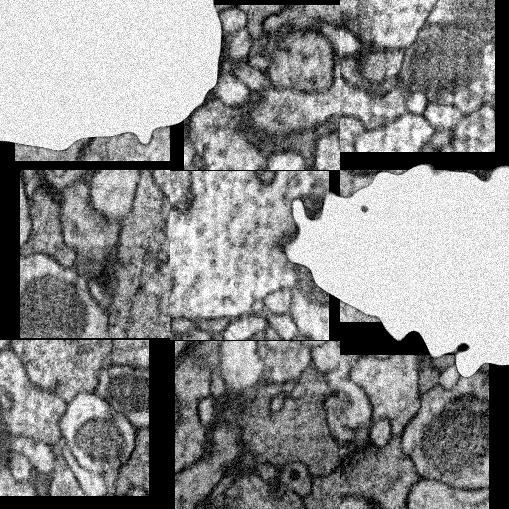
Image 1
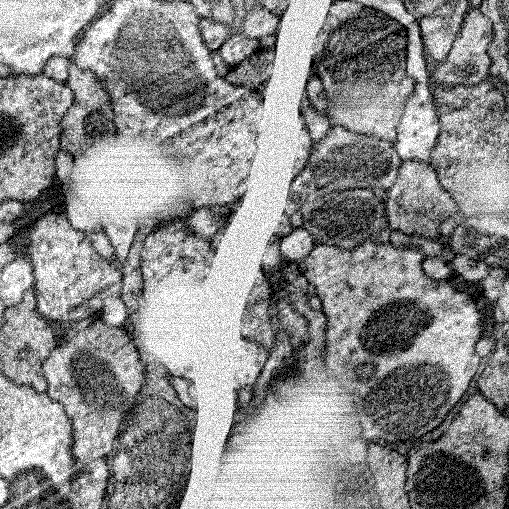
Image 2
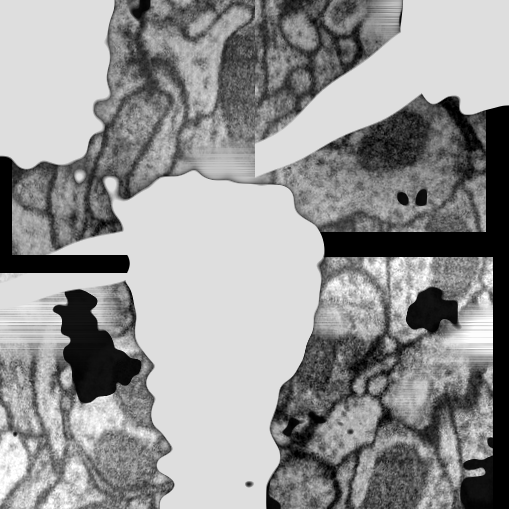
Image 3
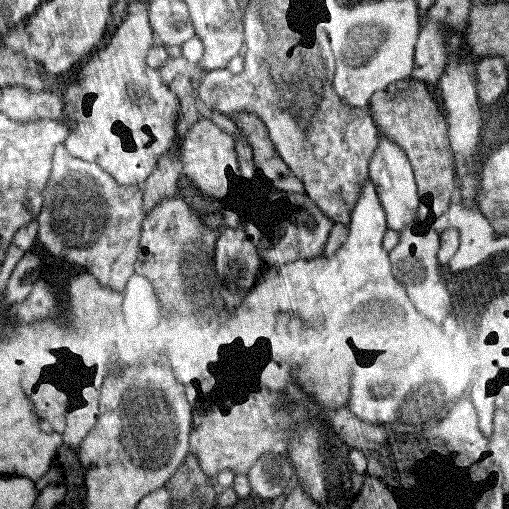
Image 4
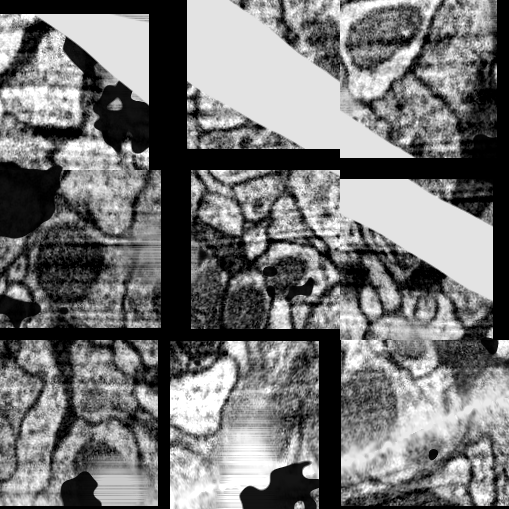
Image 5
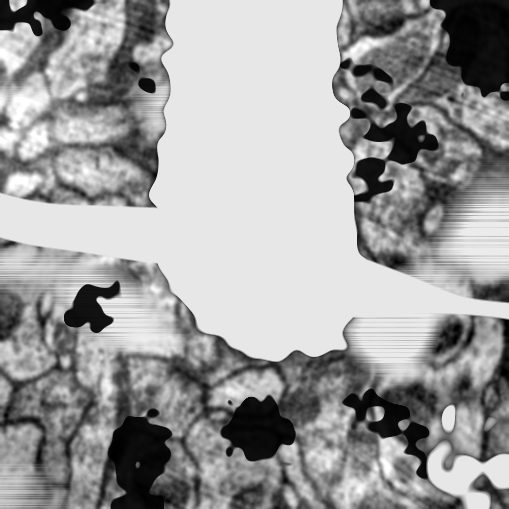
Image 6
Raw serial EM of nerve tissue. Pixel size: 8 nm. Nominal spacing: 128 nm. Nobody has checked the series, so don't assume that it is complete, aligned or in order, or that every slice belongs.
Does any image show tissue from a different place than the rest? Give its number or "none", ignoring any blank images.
none

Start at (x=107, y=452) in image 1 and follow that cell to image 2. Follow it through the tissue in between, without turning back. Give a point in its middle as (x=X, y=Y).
(x=494, y=240)

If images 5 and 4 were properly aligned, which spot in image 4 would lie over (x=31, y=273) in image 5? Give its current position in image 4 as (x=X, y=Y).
(x=46, y=228)

